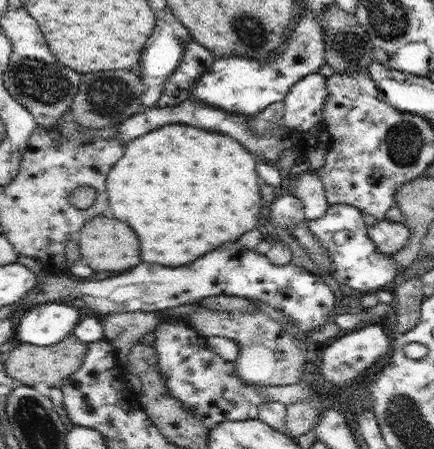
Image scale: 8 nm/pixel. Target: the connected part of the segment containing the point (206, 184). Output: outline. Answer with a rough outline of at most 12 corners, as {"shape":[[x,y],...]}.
{"shape":[[167,124],[129,140],[109,208],[145,262],[255,229],[258,158]]}

